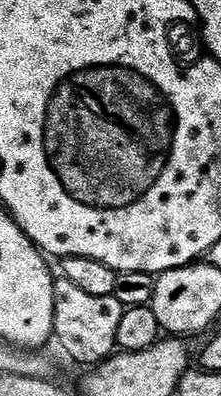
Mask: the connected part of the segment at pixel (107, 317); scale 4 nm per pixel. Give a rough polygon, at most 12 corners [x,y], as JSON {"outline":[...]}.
{"outline":[[60,278],[54,336],[95,366],[117,351],[125,307]]}

